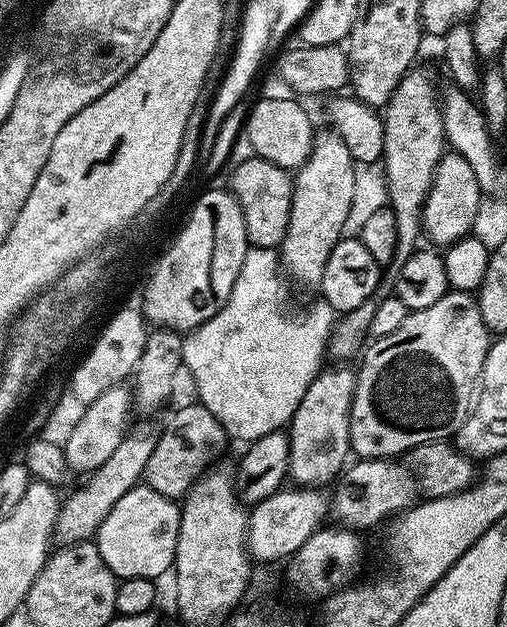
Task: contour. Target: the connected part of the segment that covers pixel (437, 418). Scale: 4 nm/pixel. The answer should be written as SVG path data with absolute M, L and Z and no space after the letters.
M450 291L439 299L439 303L431 303L426 309L414 309L407 319L403 319L403 327L399 331L391 331L391 335L376 338L373 346L364 350L365 362L359 368L359 384L353 393L355 408L351 414L351 449L361 459L397 459L408 454L409 450L419 447L423 443L432 441L449 441L457 432L459 427L469 418L470 412L475 404L475 394L479 389L481 372L485 357L489 353L491 344L491 330L483 323L483 315L477 306L477 299L473 293Z

